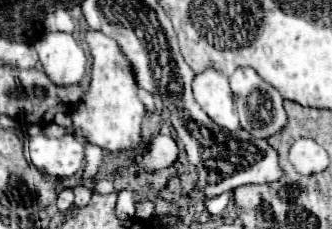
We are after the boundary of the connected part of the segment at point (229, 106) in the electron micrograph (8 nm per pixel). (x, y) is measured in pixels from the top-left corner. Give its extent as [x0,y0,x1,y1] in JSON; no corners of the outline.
[193,70,239,130]

